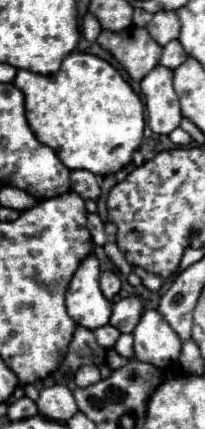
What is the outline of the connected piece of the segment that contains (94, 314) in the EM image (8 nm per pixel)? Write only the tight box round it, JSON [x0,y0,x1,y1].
[66,253,112,331]

